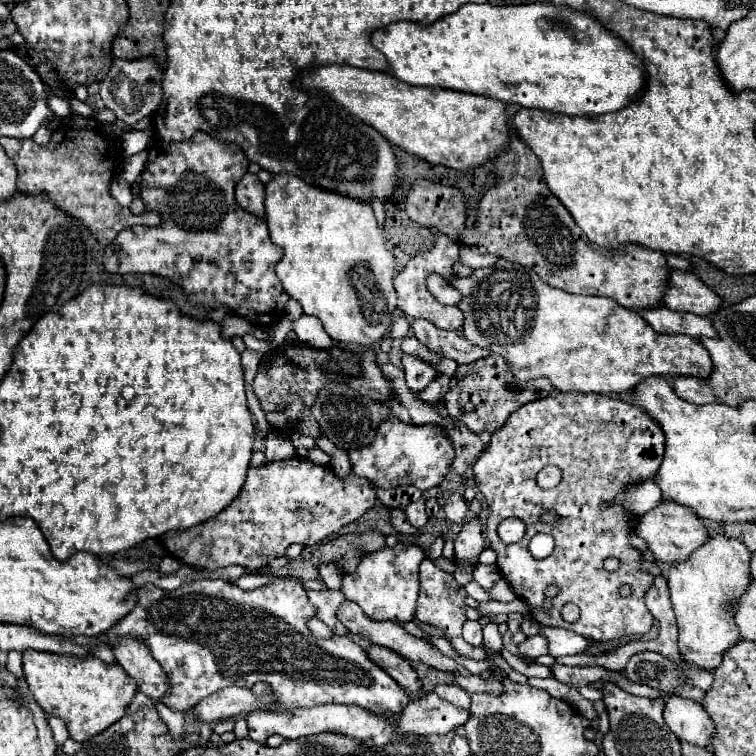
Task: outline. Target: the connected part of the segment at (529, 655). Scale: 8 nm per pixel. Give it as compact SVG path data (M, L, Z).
M536 635L536 637L528 637L524 643L520 643L520 657L526 657L526 659L534 659L534 657L540 657L540 655L546 655L548 651L548 645L546 645L546 639Z

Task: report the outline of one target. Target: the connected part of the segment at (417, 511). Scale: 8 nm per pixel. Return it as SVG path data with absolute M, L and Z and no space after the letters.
M422 501L410 503L404 511L406 511L406 517L408 517L410 525L414 525L416 529L426 527L426 523L428 523L428 515L426 515L426 511L424 511L424 503L422 503Z

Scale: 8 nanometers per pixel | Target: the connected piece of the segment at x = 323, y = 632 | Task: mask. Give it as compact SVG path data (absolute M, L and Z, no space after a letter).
M310 617L310 619L308 619L308 629L310 629L316 637L330 637L330 635L332 635L332 631L330 631L320 619L316 619L316 617Z

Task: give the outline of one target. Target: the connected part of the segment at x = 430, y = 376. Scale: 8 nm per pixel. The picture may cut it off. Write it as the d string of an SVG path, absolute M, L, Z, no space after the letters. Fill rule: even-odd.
M404 355L402 357L402 367L404 367L404 373L406 373L406 383L408 387L418 393L422 389L428 387L428 383L432 383L436 379L436 367L432 367L430 363L424 363L422 359L416 359L414 355Z

